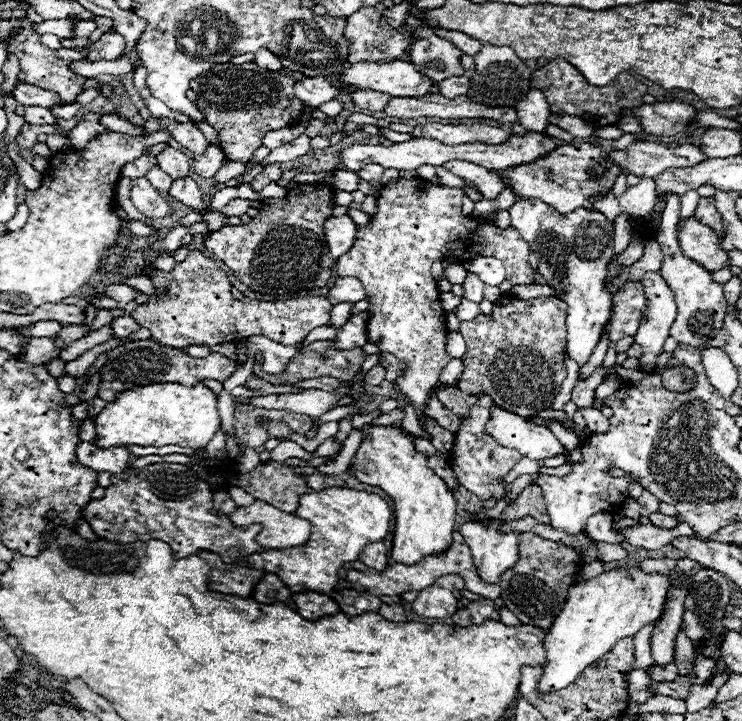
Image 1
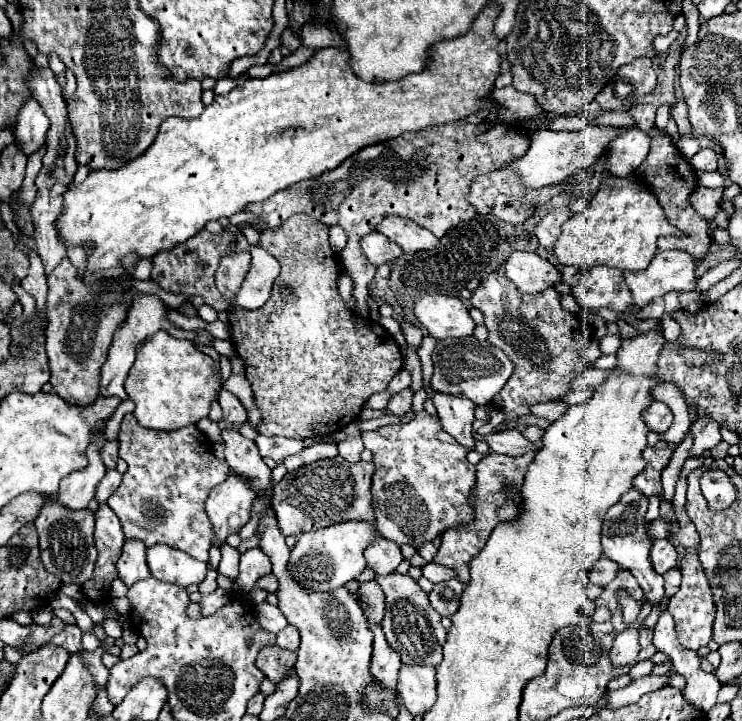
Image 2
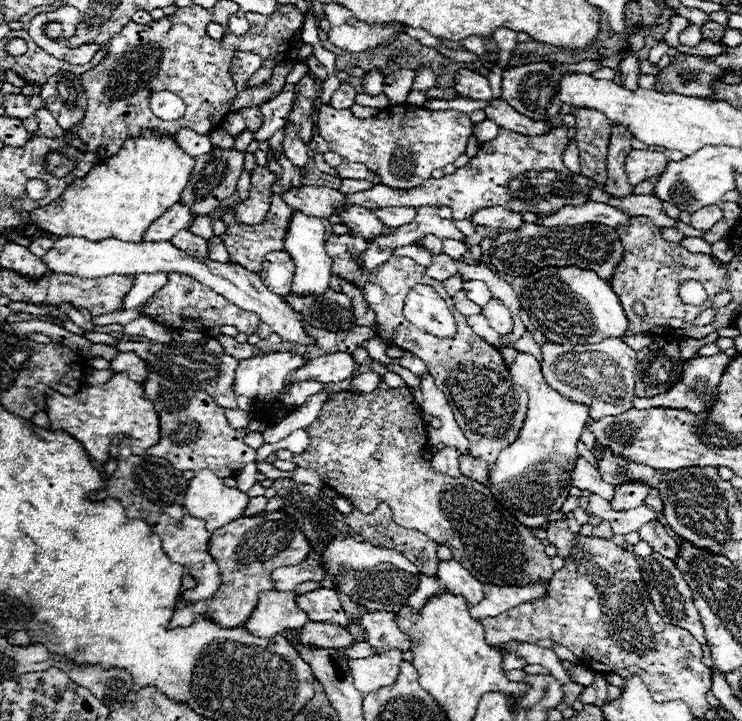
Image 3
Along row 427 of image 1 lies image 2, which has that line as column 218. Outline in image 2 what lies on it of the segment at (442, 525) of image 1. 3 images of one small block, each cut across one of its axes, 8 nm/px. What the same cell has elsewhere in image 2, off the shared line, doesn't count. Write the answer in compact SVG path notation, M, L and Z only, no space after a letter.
M156 332L147 339L138 346L136 362L124 384L136 404L134 416L138 424L152 430L178 430L208 416L210 402L220 392L220 366L200 352L194 342L178 340L166 332Z

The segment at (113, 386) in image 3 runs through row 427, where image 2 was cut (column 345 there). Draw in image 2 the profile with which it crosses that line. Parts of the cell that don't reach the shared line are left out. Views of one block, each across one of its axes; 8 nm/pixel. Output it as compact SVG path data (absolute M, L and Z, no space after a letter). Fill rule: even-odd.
M488 4L486 8L482 8L482 12L476 16L476 20L472 22L468 34L464 36L458 36L454 40L446 40L446 42L438 42L434 44L430 50L428 50L428 64L426 64L426 70L418 72L418 74L410 74L406 76L404 80L394 80L394 82L364 82L360 80L358 76L354 76L352 68L350 68L350 52L346 50L340 50L340 48L322 48L318 50L308 62L304 62L302 66L298 68L290 68L290 70L284 70L284 72L278 72L278 74L270 74L268 78L250 78L242 88L234 88L230 90L226 96L216 96L214 102L210 106L204 108L204 112L194 118L194 120L182 120L178 116L170 118L170 120L164 120L160 130L158 130L158 136L154 140L154 144L138 158L130 160L130 164L124 164L122 168L118 170L92 170L88 174L88 178L82 182L82 184L72 184L64 194L64 204L62 204L62 214L56 218L56 234L60 238L60 242L68 248L68 246L78 246L86 252L86 272L90 274L96 274L96 272L102 272L106 268L118 268L122 266L122 258L128 256L128 254L136 254L138 260L150 260L152 256L156 256L158 252L168 252L172 250L174 246L186 242L188 238L192 238L194 234L198 234L200 230L204 230L206 222L210 220L220 220L220 218L230 218L232 214L238 214L242 212L248 204L252 202L260 202L260 200L266 200L270 196L274 196L274 192L282 190L282 188L288 188L290 184L296 184L304 178L316 178L320 176L322 172L328 172L328 170L334 170L336 166L340 166L348 156L356 154L358 150L366 148L366 146L372 146L372 144L378 144L378 142L384 142L384 140L390 140L390 138L396 138L404 132L416 132L416 130L422 130L426 126L432 126L432 124L448 124L448 122L458 122L458 120L464 120L466 116L478 112L482 106L488 106L484 102L484 98L490 94L492 86L494 86L494 80L496 76L500 74L500 56L498 56L498 50L496 46L500 44L498 38L494 38L492 34L492 28L494 28L494 20L498 16L498 8L494 8L494 4ZM292 128L294 132L298 128L302 128L304 132L296 132L292 138L284 138L282 132Z

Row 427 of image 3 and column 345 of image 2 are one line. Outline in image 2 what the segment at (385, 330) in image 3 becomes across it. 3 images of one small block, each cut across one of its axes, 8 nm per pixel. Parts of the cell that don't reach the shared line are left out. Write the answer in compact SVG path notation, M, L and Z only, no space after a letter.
M342 456L318 460L310 466L300 466L288 472L286 478L274 488L272 510L284 536L296 536L308 530L326 528L340 522L370 522L374 524L372 510L372 474L374 462L348 462Z

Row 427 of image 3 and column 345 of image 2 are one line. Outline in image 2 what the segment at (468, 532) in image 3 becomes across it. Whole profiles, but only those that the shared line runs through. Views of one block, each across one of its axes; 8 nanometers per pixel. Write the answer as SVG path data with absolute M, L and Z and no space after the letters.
M294 214L290 216L278 230L264 230L262 232L262 238L260 238L260 246L276 256L276 260L280 262L282 270L274 282L274 288L272 288L272 296L268 298L268 302L264 304L264 308L256 310L256 312L240 312L240 308L234 308L228 312L230 316L230 326L232 326L232 342L238 350L238 354L242 356L244 364L246 364L246 376L252 384L252 392L254 392L254 402L262 414L262 420L258 424L258 432L264 434L264 436L288 436L288 438L314 438L314 436L324 436L324 434L332 434L336 430L342 430L346 428L352 420L358 418L366 398L370 398L372 394L376 392L382 392L386 390L388 382L396 376L398 370L402 370L402 352L398 348L398 344L394 342L394 338L380 326L380 324L372 324L364 318L360 318L356 312L348 310L340 296L338 296L338 288L336 288L336 282L338 282L338 276L340 276L340 262L338 262L338 256L336 252L330 248L330 242L328 242L328 226L314 220L312 216L306 216L306 214Z

